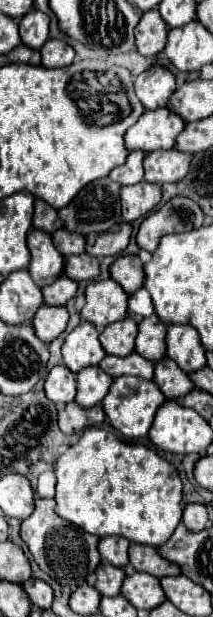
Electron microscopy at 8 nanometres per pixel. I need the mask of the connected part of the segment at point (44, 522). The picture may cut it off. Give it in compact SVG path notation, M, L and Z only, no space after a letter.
M36 499L34 513L22 521L20 537L28 545L34 561L40 565L44 573L48 573L54 581L60 581L60 585L74 587L86 581L86 577L92 575L100 563L98 537L60 519L54 507L56 507L54 499Z

